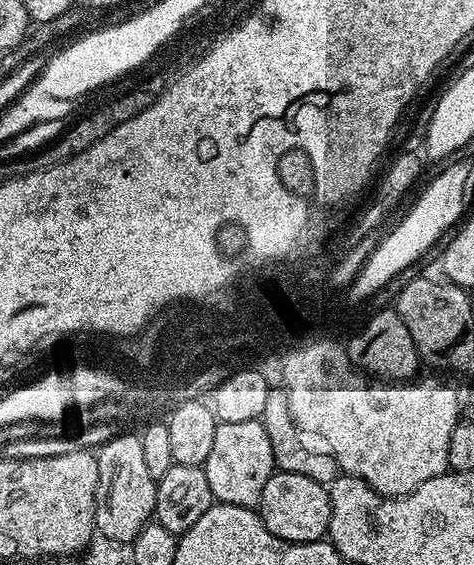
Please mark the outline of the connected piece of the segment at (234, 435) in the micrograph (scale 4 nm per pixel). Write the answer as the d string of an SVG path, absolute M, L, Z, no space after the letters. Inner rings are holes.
M261 420L219 424L216 438L212 441L212 451L204 467L208 474L208 486L212 486L212 494L217 503L257 509L260 494L264 494L264 485L276 471L272 446Z

